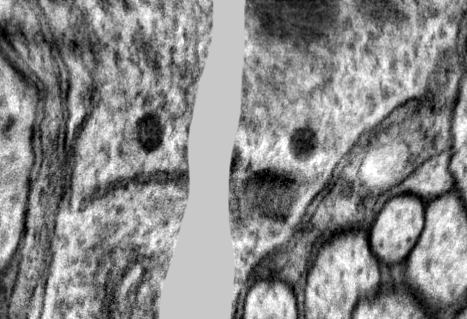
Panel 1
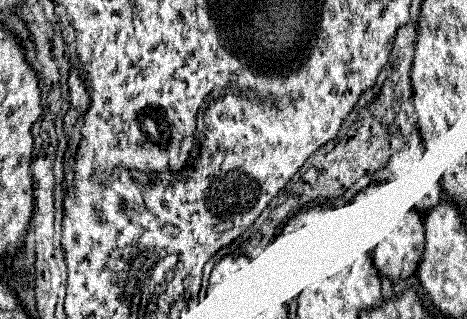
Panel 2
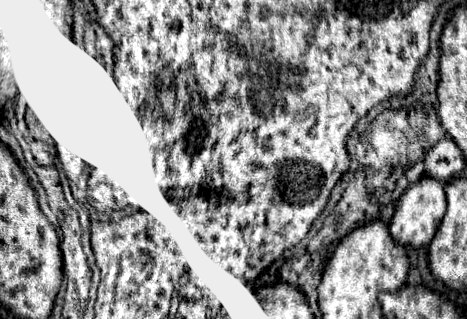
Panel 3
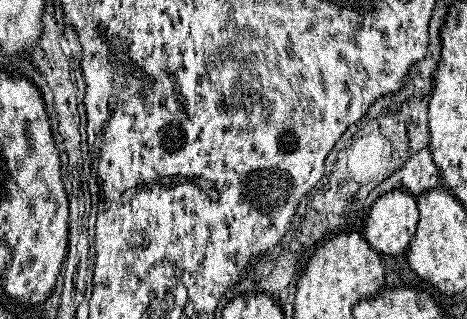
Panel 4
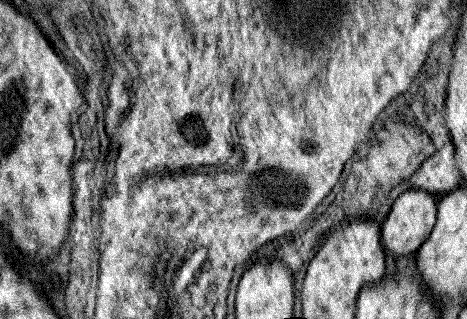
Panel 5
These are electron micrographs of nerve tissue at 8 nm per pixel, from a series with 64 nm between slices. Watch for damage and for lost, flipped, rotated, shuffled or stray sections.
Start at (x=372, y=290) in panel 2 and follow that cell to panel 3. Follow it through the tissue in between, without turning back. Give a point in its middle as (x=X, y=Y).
(x=365, y=264)

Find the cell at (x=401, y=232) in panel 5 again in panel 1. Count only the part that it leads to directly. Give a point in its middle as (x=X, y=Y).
(x=398, y=229)

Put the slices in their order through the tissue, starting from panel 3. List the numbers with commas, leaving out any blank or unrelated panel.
3, 4, 1, 5, 2

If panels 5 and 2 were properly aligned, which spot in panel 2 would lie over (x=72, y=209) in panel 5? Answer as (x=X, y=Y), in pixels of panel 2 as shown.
(x=35, y=204)

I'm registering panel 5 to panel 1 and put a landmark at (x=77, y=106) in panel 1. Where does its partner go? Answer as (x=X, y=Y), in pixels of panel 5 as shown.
(x=120, y=96)

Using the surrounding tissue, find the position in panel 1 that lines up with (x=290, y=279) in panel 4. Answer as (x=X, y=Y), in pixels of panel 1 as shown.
(x=302, y=272)

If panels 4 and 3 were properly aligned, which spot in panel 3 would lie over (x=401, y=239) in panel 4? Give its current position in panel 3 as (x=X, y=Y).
(x=429, y=228)

